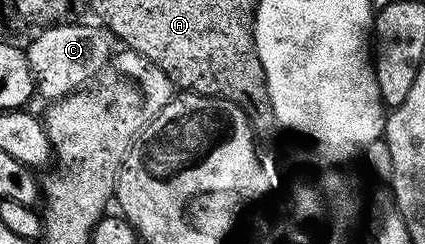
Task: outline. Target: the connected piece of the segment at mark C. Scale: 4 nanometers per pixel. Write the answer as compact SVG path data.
M65 23L44 27L42 33L25 48L34 91L47 102L60 100L70 92L86 87L104 71L115 50L115 38L108 28L99 24Z

